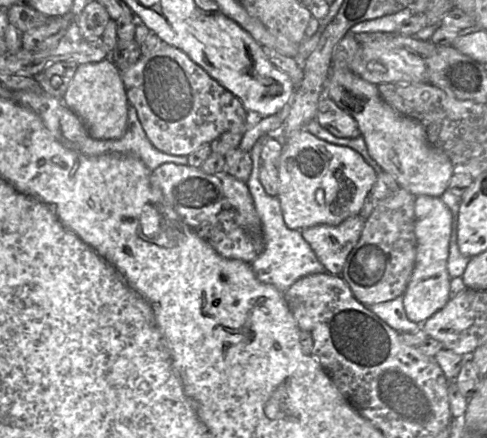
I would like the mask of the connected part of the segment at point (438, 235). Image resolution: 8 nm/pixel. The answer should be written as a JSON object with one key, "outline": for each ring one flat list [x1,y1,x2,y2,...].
{"outline":[[420,195,415,200,417,251,411,279,403,294,407,318,422,326,449,301,451,277,447,262,451,237,452,212,440,197]]}

